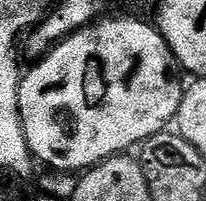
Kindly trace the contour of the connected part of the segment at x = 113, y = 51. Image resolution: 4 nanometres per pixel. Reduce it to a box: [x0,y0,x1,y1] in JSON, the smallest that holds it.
[18,16,185,174]

